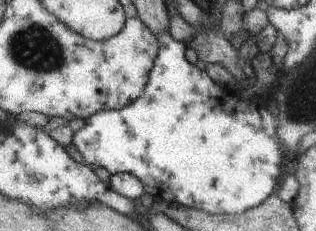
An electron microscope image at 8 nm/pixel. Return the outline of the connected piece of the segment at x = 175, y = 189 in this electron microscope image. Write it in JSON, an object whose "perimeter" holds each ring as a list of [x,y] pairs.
{"perimeter":[[[168,31],[154,34],[157,39],[157,54],[154,65],[150,70],[149,80],[145,85],[144,91],[130,105],[124,106],[119,110],[104,110],[88,119],[85,119],[86,126],[74,133],[72,143],[92,168],[92,165],[104,167],[111,175],[118,172],[131,173],[136,176],[143,185],[145,198],[149,200],[178,204],[182,207],[200,210],[209,214],[241,214],[249,209],[258,207],[267,197],[274,194],[276,181],[282,173],[282,143],[277,134],[278,121],[276,117],[266,109],[266,103],[261,99],[252,101],[240,101],[237,91],[216,84],[210,79],[204,70],[200,70],[195,64],[186,60],[184,51],[185,45],[174,41]]]}

